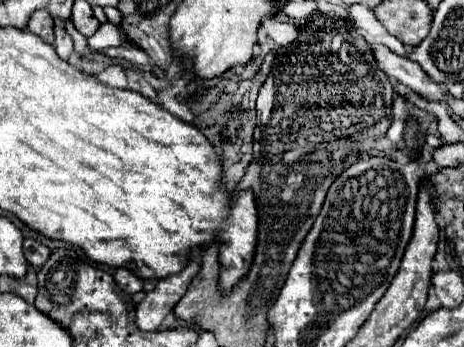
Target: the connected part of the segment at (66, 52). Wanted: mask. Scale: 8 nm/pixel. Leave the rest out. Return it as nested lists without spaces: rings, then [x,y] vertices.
[[[56,25],[56,27],[54,27],[54,35],[56,35],[54,47],[56,47],[58,57],[64,59],[64,61],[68,61],[68,59],[70,59],[70,53],[74,51],[74,47],[72,47],[72,37],[66,33],[66,29],[64,29],[62,25]]]

